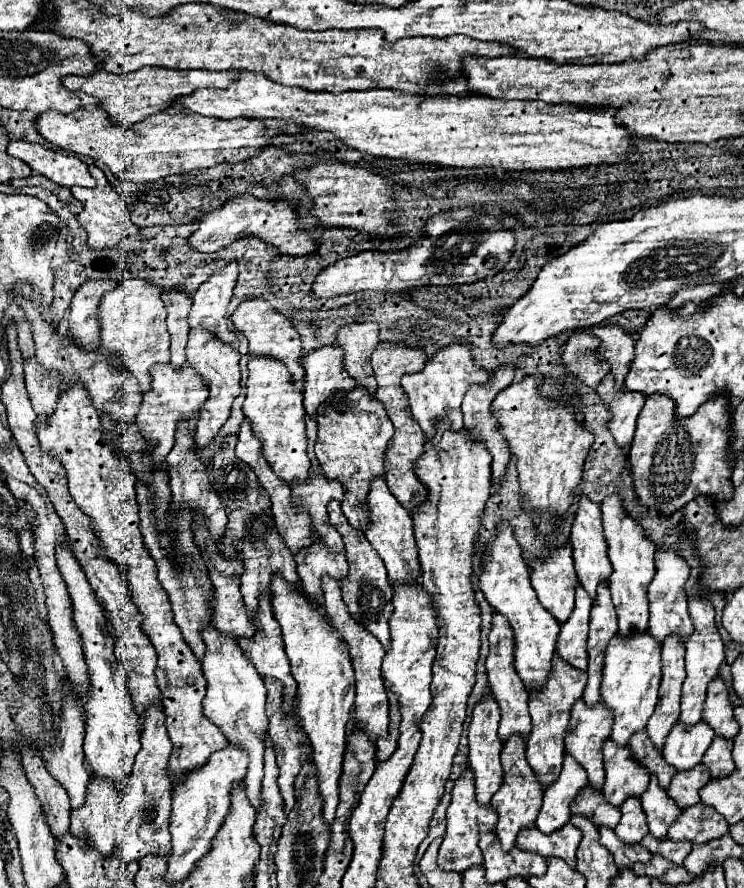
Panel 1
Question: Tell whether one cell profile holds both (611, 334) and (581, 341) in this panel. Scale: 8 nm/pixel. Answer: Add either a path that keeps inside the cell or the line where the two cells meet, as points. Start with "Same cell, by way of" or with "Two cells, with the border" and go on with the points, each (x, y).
Two cells, with the border (590, 331), (603, 341), (599, 358), (608, 361), (610, 372)

